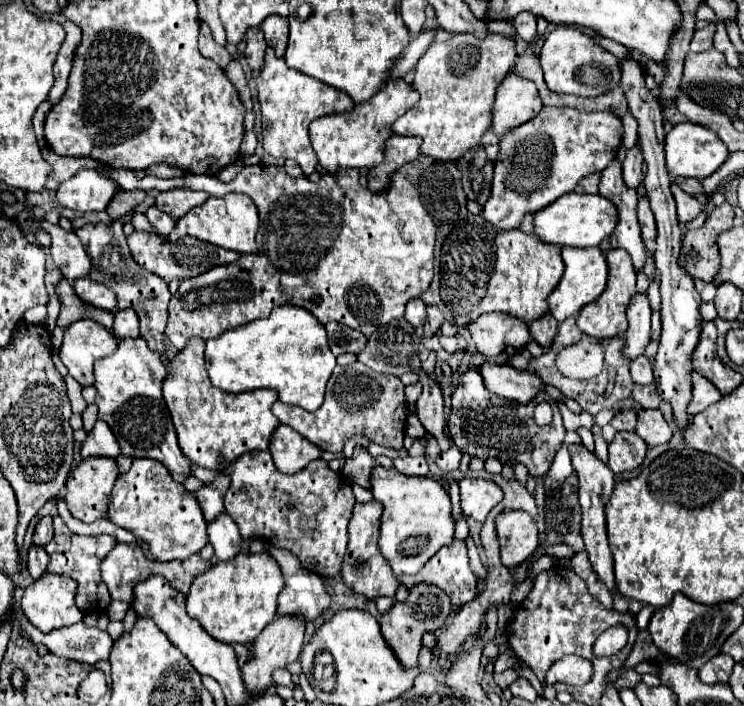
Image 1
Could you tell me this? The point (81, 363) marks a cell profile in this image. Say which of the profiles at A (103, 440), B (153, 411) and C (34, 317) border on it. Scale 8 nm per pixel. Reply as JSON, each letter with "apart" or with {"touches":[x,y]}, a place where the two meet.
{"A":"apart","B":{"touches":[100,359]},"C":"apart"}

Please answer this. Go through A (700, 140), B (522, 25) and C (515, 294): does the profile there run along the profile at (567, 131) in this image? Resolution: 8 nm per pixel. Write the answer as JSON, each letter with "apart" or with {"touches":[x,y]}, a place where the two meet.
{"A":"apart","B":"apart","C":{"touches":[496,227]}}

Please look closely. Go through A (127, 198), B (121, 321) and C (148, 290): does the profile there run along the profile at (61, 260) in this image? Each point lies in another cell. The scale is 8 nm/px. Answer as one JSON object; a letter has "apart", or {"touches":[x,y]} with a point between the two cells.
{"A":"apart","B":"apart","C":{"touches":[81,243]}}

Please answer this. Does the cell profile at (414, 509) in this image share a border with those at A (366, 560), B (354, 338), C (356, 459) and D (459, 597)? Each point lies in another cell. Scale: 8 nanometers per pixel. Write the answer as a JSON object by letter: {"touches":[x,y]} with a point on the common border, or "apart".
{"A":{"touches":[378,537]},"B":"apart","C":{"touches":[369,477]},"D":{"touches":[427,562]}}

